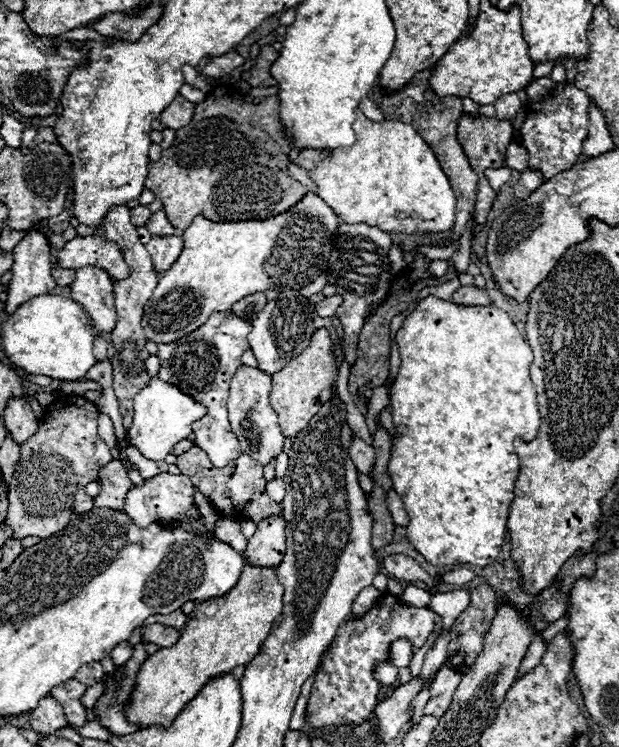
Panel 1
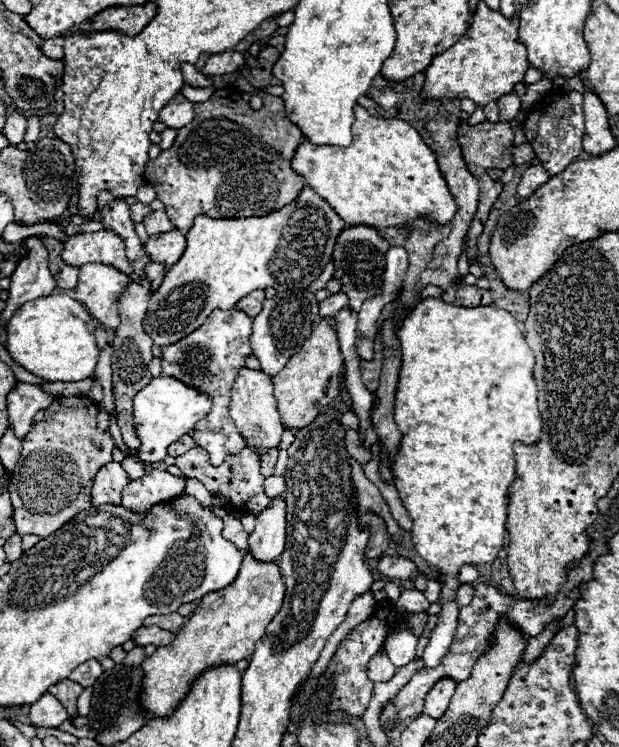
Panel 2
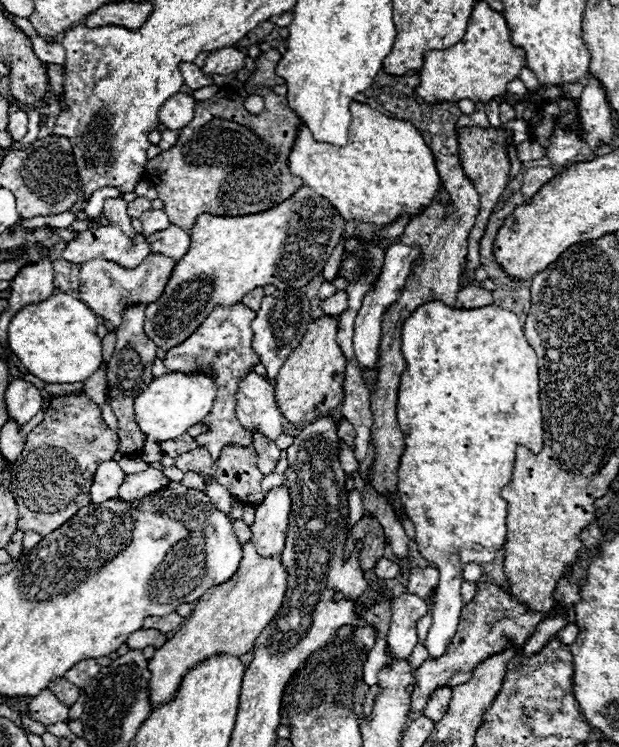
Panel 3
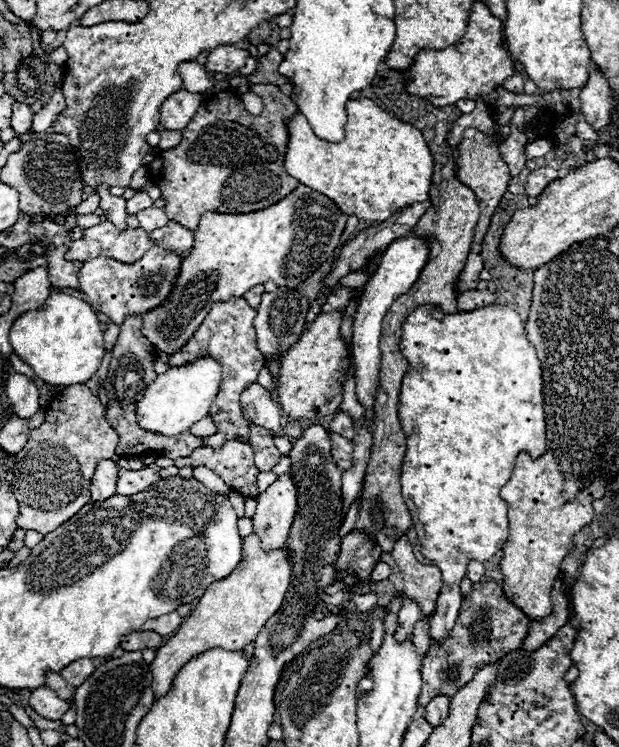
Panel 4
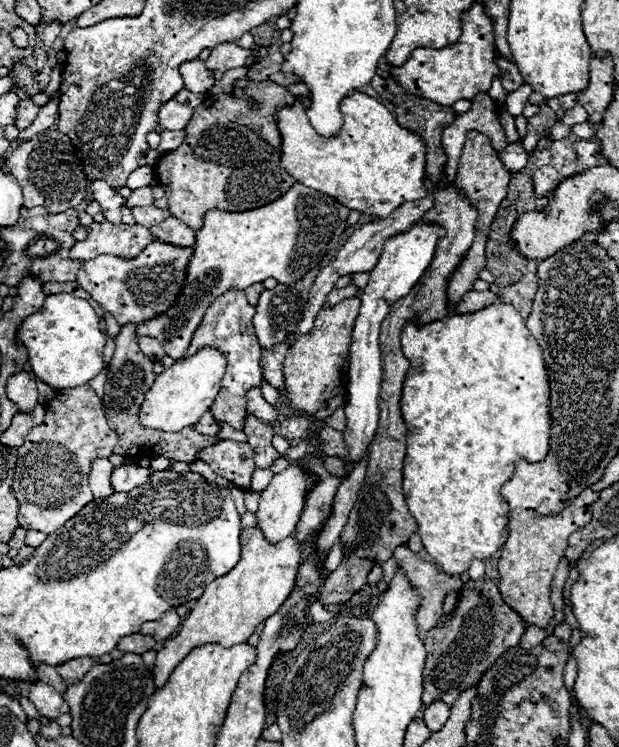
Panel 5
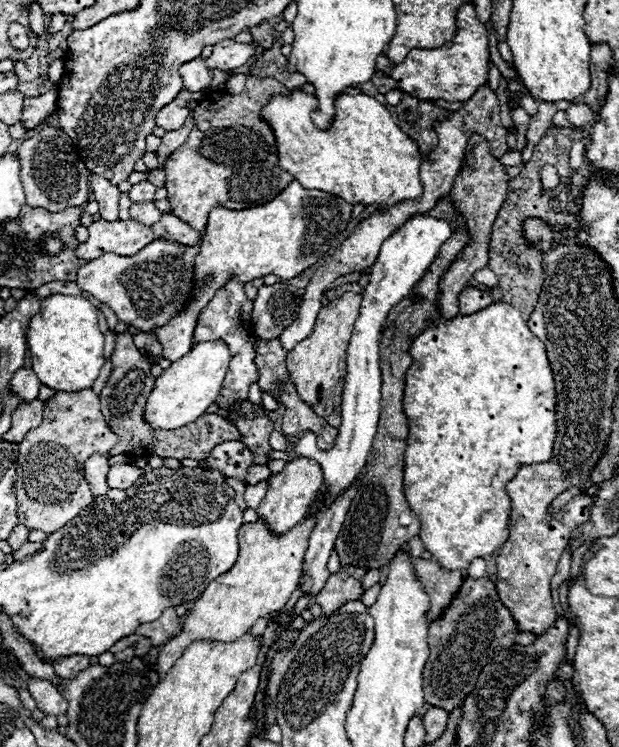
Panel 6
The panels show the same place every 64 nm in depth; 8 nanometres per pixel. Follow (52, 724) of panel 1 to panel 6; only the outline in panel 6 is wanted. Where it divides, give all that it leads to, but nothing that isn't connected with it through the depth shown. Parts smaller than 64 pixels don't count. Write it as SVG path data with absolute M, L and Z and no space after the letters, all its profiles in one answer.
M30 678L28 680L28 690L34 696L38 710L42 710L44 714L66 714L68 710L68 702L64 700L64 696L58 692L58 688L44 678Z

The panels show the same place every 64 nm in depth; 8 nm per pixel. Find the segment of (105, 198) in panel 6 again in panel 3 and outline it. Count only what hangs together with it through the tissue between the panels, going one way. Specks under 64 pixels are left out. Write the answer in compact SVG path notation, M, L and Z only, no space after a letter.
M106 198L104 200L104 212L102 216L112 222L116 228L120 228L124 234L134 236L136 230L130 224L130 216L126 212L126 202L122 198Z

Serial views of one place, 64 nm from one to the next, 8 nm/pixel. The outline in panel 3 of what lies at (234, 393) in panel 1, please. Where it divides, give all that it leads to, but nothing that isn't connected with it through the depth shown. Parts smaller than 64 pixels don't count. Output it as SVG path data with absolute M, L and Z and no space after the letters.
M256 372L248 374L236 394L236 414L244 428L264 432L268 440L276 440L282 430L282 412L274 398L274 388Z

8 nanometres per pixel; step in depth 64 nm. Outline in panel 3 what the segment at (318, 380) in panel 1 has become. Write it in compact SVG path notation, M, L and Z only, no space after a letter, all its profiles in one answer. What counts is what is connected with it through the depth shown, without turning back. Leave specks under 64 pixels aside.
M322 316L310 322L304 338L300 340L300 346L286 358L278 376L274 378L274 396L282 416L288 422L312 422L342 402L346 358L336 340L336 332L338 320L334 316Z

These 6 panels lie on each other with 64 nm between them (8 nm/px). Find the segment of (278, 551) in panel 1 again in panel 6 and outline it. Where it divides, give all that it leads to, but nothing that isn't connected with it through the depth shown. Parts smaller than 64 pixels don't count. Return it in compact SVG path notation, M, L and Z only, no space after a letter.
M296 456L296 458L288 460L286 468L270 478L268 492L258 506L260 518L264 518L266 524L270 524L272 532L284 534L288 528L296 526L298 522L302 522L306 518L306 514L310 512L310 506L314 504L316 494L322 488L322 484L324 484L322 470L320 470L320 464L316 460L306 458L306 456Z

